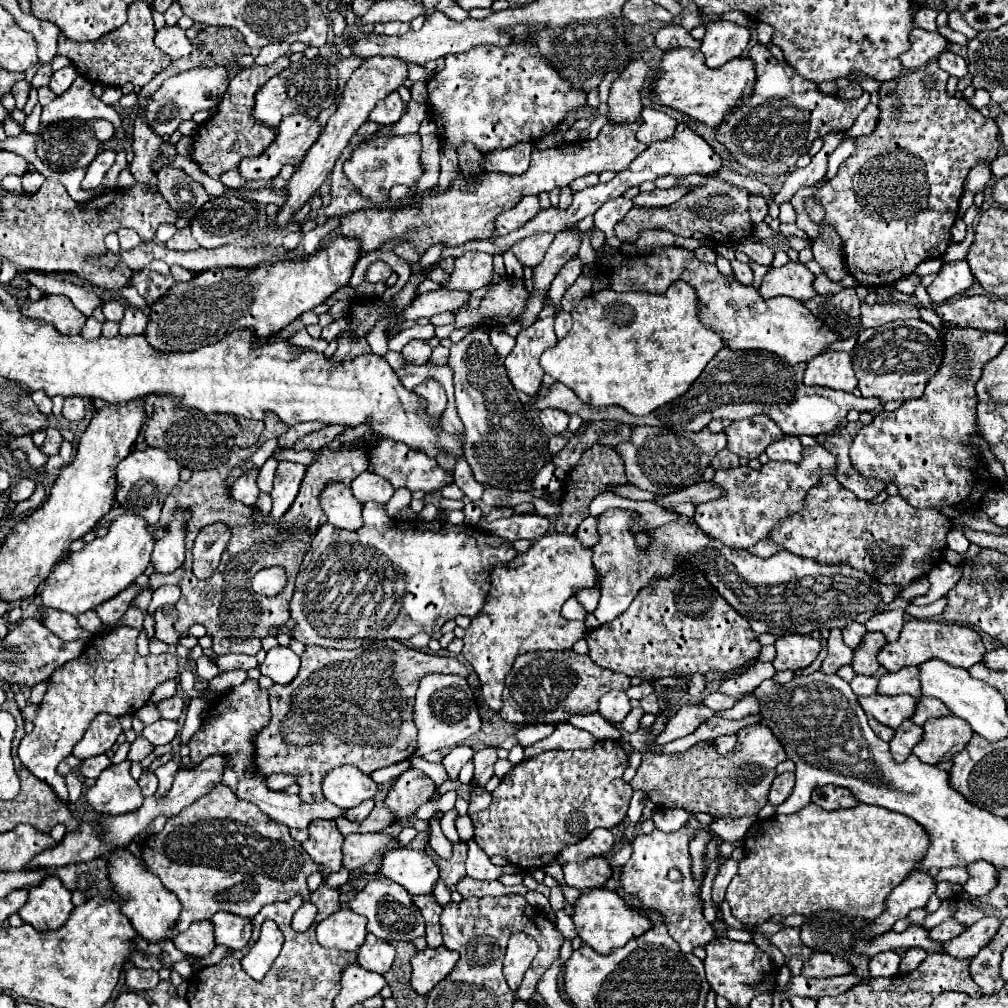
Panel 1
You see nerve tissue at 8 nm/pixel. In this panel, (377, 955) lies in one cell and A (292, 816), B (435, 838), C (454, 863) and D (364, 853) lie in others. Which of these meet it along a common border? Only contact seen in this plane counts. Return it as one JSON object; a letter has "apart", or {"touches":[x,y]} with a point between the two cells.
{"A":"apart","B":"apart","C":"apart","D":"apart"}

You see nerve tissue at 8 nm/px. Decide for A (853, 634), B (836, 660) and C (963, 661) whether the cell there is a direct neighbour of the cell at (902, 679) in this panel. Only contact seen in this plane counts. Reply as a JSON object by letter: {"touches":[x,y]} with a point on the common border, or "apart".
{"A":"apart","B":"apart","C":{"touches":[902,668]}}

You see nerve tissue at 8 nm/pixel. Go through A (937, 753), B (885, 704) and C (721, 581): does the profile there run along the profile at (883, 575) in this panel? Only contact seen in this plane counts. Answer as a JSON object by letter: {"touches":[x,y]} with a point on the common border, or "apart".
{"A":"apart","B":"apart","C":{"touches":[847,564]}}

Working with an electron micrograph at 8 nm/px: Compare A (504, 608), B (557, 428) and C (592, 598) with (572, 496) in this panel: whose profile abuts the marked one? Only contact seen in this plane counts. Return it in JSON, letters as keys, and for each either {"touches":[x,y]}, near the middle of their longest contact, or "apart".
{"A":{"touches":[565,533]},"B":"apart","C":"apart"}

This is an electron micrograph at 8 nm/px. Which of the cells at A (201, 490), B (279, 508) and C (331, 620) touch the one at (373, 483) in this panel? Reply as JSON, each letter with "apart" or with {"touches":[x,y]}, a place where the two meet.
{"A":{"touches":[357,476]},"B":"apart","C":{"touches":[375,502]}}

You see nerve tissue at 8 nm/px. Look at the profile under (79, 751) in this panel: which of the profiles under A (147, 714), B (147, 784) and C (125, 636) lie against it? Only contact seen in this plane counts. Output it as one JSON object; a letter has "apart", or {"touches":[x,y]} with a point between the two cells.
{"A":"apart","B":"apart","C":{"touches":[89,725]}}

